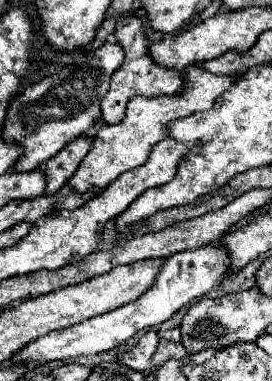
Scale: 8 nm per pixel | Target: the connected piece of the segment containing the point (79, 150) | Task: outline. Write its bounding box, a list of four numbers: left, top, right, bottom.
[41,137,93,193]

